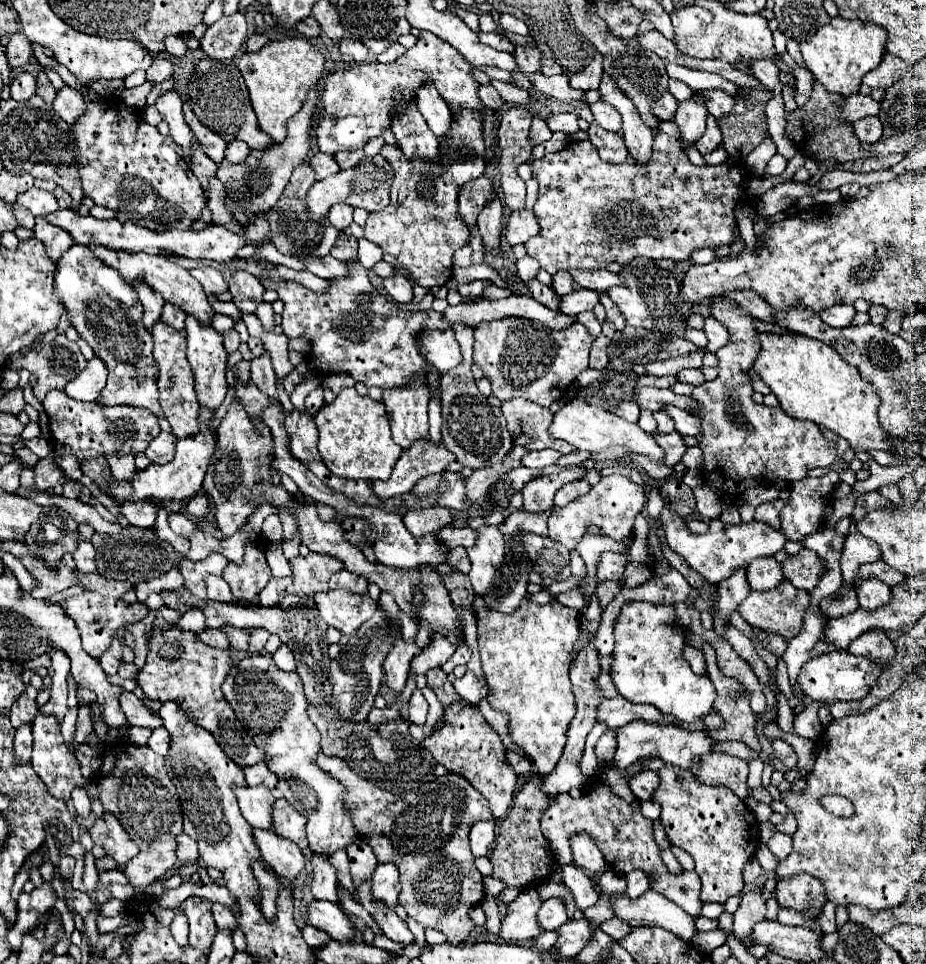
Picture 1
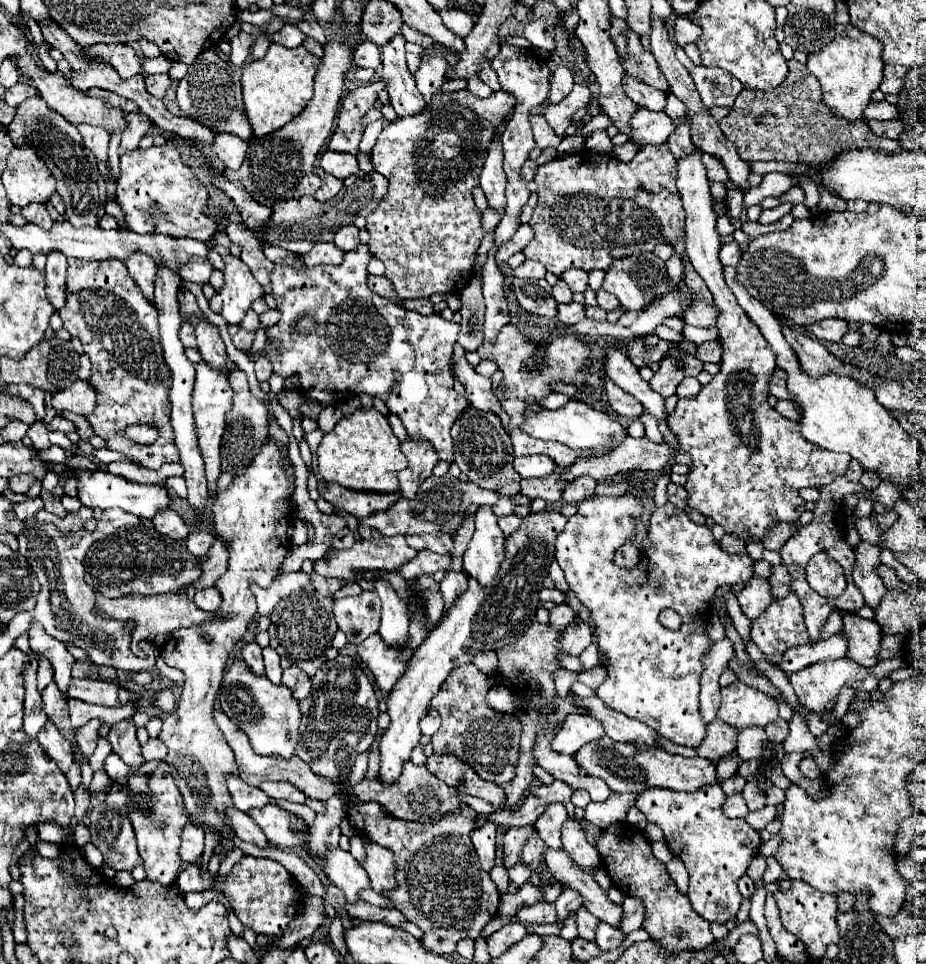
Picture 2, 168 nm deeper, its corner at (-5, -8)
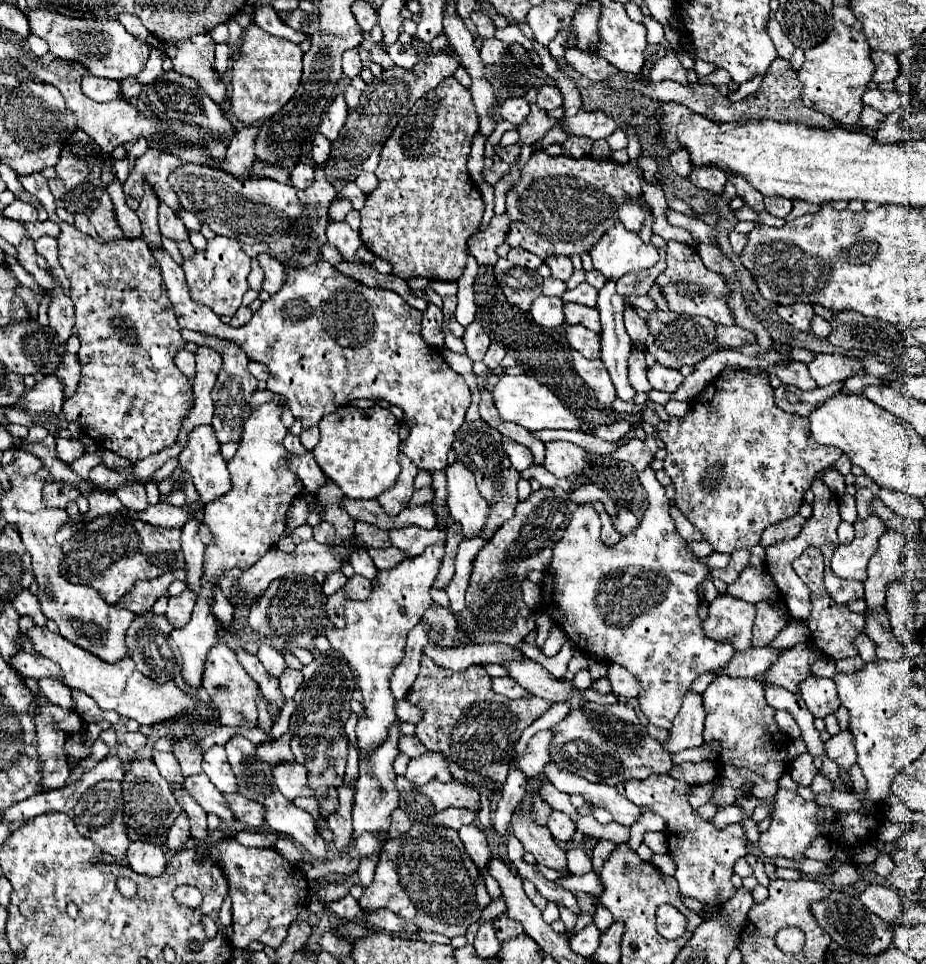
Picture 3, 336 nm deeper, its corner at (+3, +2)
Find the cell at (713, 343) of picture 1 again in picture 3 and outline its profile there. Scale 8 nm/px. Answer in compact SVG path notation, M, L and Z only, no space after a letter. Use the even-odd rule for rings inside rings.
M669 241L667 249L667 269L655 279L655 283L661 287L665 299L669 301L669 309L673 313L681 315L703 315L709 317L713 323L723 323L723 325L733 325L733 315L723 299L727 293L725 279L713 271L709 271L703 261L699 259L697 251L689 247L687 243L679 241Z

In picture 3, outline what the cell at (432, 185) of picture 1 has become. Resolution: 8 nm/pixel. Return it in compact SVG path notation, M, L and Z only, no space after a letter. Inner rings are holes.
M447 77L415 101L385 141L375 171L379 187L367 195L359 211L359 233L363 245L393 267L395 277L457 281L463 275L465 243L485 211L485 203L467 175L467 157L477 131L479 119L469 89L455 77Z

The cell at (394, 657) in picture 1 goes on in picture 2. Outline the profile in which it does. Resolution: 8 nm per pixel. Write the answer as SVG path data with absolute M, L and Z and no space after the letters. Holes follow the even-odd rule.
M375 577L373 579L375 591L383 601L383 617L381 617L381 627L379 635L387 645L397 645L403 647L409 639L409 609L405 601L391 589L391 583L385 581L385 577Z

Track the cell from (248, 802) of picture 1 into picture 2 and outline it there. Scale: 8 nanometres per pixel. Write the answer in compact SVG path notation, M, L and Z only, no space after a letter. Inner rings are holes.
M233 775L227 777L227 789L229 789L231 797L233 797L233 805L239 811L245 811L245 813L249 809L253 809L253 807L263 807L263 805L267 805L271 801L259 787L247 785L243 779L233 777Z

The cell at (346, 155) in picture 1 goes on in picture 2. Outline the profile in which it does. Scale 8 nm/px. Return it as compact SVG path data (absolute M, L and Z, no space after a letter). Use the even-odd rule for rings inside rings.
M325 151L319 161L319 167L337 179L347 179L359 171L355 155L335 153L335 151Z

